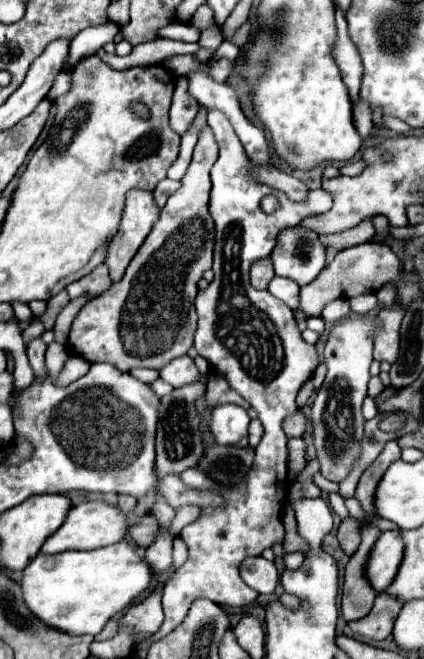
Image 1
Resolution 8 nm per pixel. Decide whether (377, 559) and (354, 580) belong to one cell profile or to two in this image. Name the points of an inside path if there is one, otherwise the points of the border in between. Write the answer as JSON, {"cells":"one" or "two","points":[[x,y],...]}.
{"cells":"two","points":[[377,593],[370,586],[366,578],[364,578],[363,571],[373,543],[379,538],[381,532]]}

